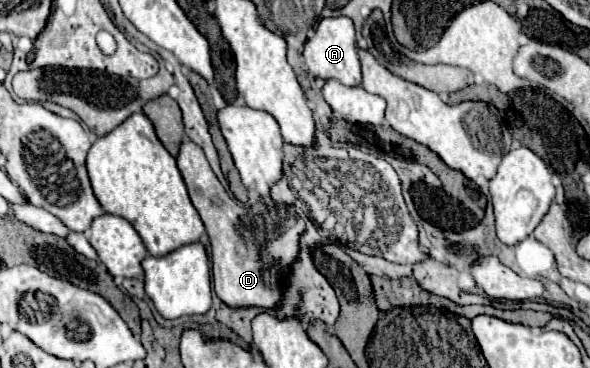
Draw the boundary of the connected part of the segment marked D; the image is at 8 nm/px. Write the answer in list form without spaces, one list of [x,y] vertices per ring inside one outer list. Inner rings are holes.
[[[188,138],[180,146],[180,154],[176,162],[188,186],[190,200],[198,210],[206,226],[206,232],[210,236],[212,276],[218,298],[230,308],[256,306],[264,310],[278,310],[282,298],[282,280],[284,276],[288,276],[292,264],[298,258],[300,234],[306,232],[306,222],[302,218],[296,218],[298,212],[294,210],[294,206],[286,206],[286,204],[248,206],[236,200],[238,210],[232,210],[232,206],[224,206],[224,202],[228,200],[224,198],[224,186],[220,184],[216,174],[212,174],[212,168],[208,166],[208,160],[200,150],[200,146],[196,146]],[[282,218],[288,222],[288,230],[284,230],[284,234],[276,234],[270,238],[270,220],[280,222]],[[264,236],[268,242],[264,242]],[[258,246],[262,246],[262,250],[258,250]]]

